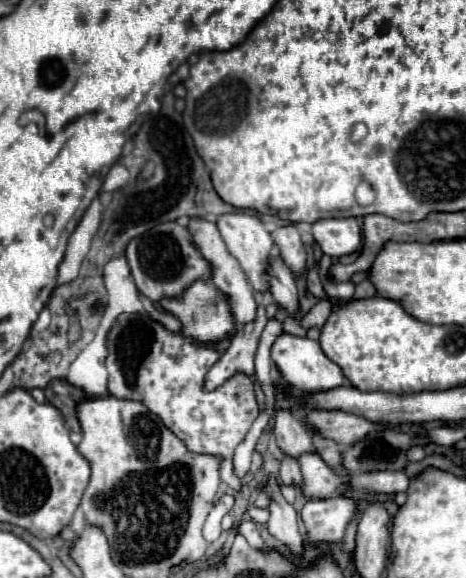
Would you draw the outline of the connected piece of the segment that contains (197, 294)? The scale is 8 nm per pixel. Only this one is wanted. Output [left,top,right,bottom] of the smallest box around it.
[161,280,235,342]

